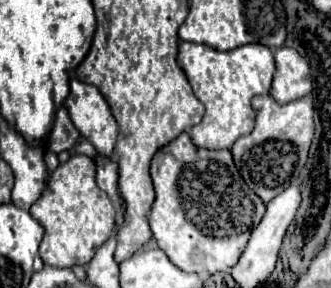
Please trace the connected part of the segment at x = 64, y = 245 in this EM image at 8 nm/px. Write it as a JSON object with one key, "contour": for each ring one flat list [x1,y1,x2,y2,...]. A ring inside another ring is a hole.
{"contour":[[73,154,65,164,59,164,53,170,47,190,29,212,45,226,45,236,39,246,41,260,49,266,61,268,87,264,95,250,111,238,117,218,111,198,95,184,95,162,85,154]]}

